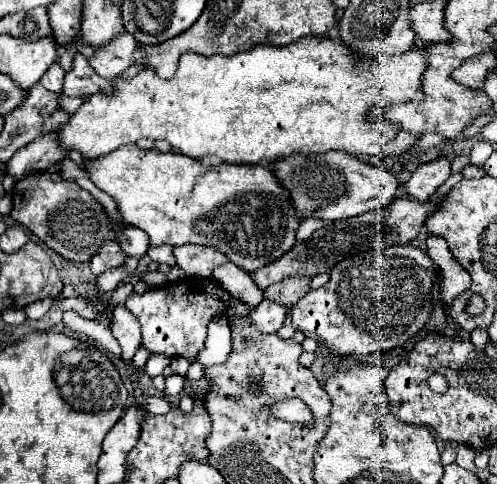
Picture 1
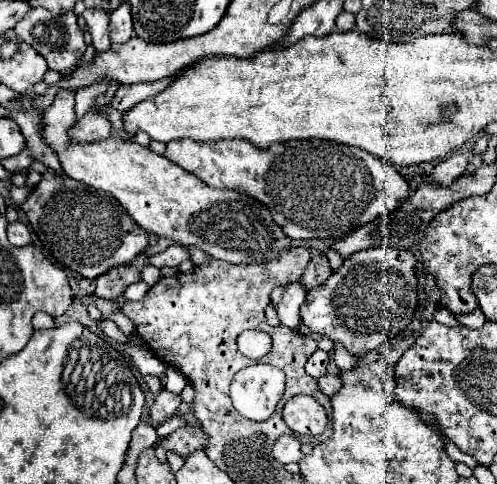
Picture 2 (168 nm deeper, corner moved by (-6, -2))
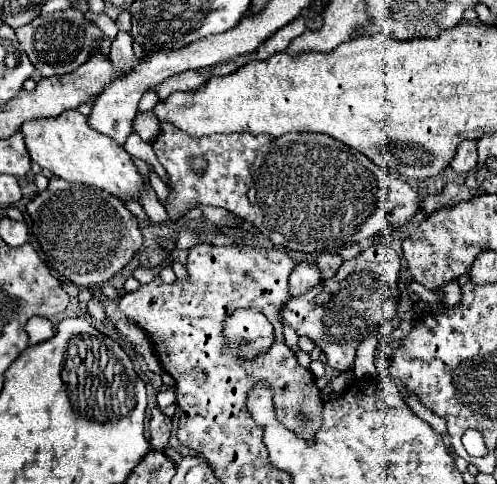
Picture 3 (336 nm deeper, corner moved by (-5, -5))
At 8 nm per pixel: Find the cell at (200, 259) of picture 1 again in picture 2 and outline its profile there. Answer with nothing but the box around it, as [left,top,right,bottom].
[149,244,191,268]

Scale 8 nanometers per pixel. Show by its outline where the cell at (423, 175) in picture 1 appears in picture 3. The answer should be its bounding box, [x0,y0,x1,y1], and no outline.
[450,141,476,173]

